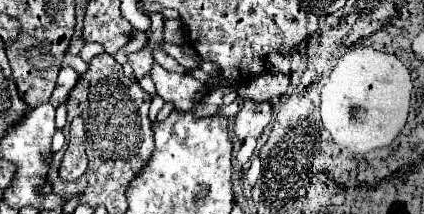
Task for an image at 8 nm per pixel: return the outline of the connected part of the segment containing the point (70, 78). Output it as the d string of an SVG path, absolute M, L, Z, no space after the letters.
M62 67L62 69L60 69L60 75L58 75L58 79L56 79L56 87L54 87L54 91L52 91L50 103L52 103L54 107L58 107L60 103L64 103L66 97L68 97L68 93L70 93L72 87L76 85L76 81L78 81L78 75L76 75L70 67Z

